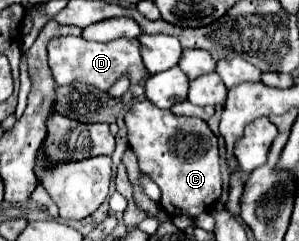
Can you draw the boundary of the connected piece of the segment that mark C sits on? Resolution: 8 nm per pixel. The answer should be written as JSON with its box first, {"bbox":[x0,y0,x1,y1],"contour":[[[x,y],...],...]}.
{"bbox":[125,100,221,218],"contour":[[[151,100],[135,102],[125,116],[129,146],[133,148],[141,172],[149,174],[161,190],[161,208],[171,218],[187,214],[197,218],[211,210],[221,196],[221,158],[217,138],[201,118],[175,116],[171,110],[157,108]]]}

